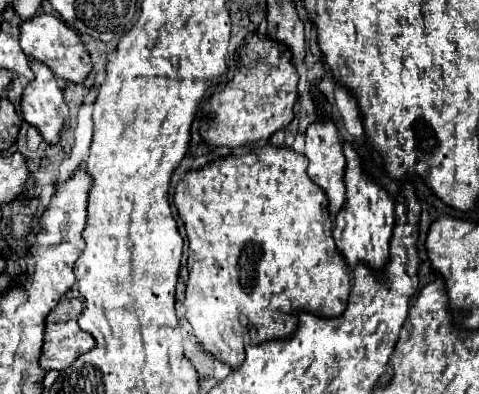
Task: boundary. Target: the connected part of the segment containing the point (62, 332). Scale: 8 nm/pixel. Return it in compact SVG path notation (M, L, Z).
M62 298L58 306L46 318L44 346L40 354L40 366L44 370L68 368L74 358L88 352L94 346L94 338L80 330L78 316L82 312L80 298Z

